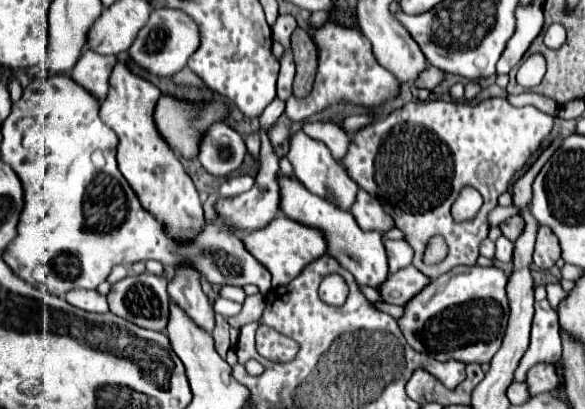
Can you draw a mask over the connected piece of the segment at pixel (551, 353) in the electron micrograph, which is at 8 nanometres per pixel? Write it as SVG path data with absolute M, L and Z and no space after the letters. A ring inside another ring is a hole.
M548 300L536 302L534 304L536 314L532 322L532 338L526 354L520 360L520 366L516 368L516 382L526 380L526 372L538 364L538 362L548 362L556 364L562 356L562 342L560 342L560 332L558 332L558 314L556 310L548 304Z

